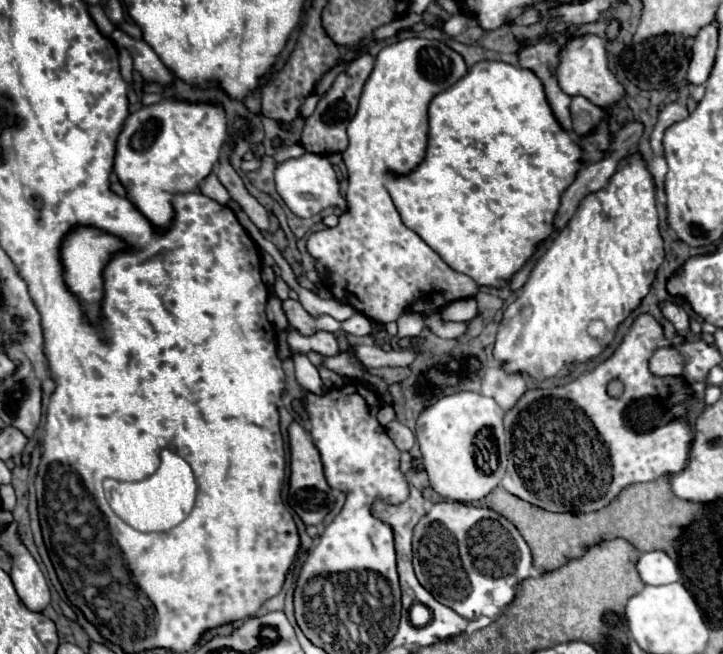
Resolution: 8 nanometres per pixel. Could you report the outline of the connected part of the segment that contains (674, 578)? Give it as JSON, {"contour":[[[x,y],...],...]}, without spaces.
{"contour":[[[648,552],[638,558],[638,574],[640,578],[650,586],[662,586],[672,584],[680,580],[680,568],[678,564],[666,554],[666,552]]]}

